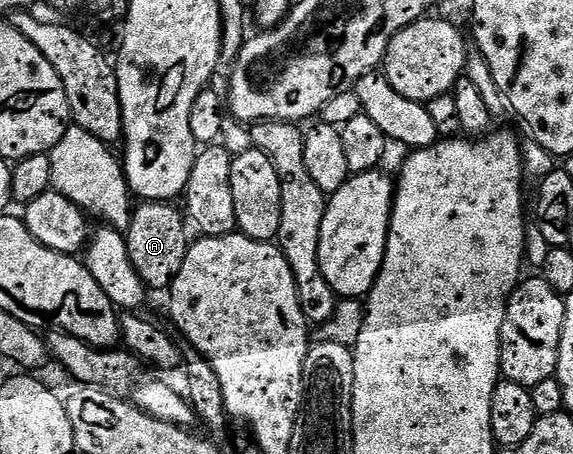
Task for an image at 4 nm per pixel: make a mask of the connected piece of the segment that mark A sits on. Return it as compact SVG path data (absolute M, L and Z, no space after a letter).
M144 201L139 205L134 207L131 223L125 232L129 260L148 291L166 291L181 272L181 264L185 264L189 245L187 226L183 223L185 214L171 202Z

